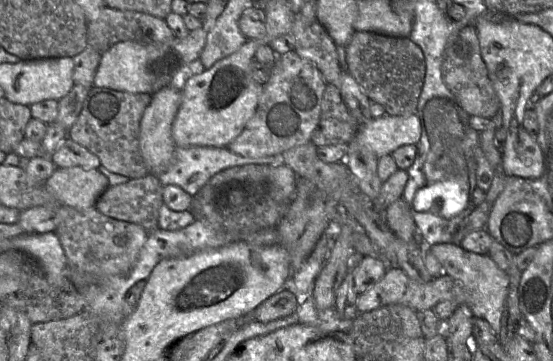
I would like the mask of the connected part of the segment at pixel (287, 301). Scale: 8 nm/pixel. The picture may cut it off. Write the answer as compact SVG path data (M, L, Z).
M288 285L256 307L251 316L263 323L285 318L296 313L299 300Z

